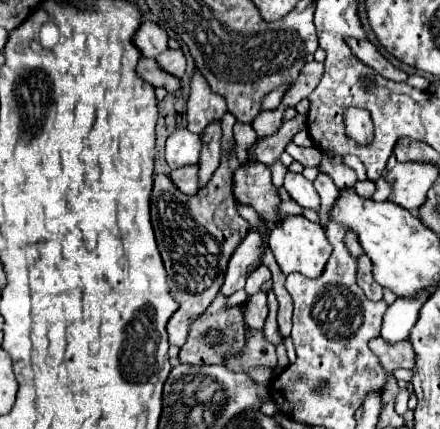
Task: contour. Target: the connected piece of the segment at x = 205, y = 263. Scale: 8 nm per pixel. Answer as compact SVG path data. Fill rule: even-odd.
M235 145L221 155L221 165L209 179L205 187L201 187L195 195L185 195L175 189L175 183L169 175L155 175L155 185L151 193L151 223L155 229L157 245L167 267L167 283L171 285L171 295L177 299L179 309L167 323L169 343L181 347L187 341L189 325L205 313L205 309L213 303L223 285L225 271L233 251L239 241L249 231L247 219L243 219L235 209L233 199L233 171L239 167ZM179 285L205 285L205 293L191 293L181 289Z

